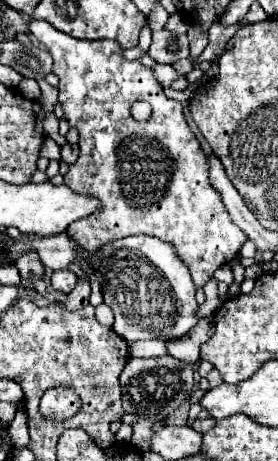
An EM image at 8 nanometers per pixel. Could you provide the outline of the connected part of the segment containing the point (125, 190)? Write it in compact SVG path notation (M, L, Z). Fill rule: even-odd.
M40 19L30 21L30 33L46 45L54 57L52 73L60 77L58 103L62 105L70 127L76 127L80 133L80 157L64 175L64 185L76 193L100 199L100 209L68 225L66 233L88 253L96 253L104 245L136 233L158 237L174 245L176 255L190 269L194 285L204 287L218 267L230 263L238 255L248 237L230 221L218 193L208 183L208 161L182 115L182 105L164 95L152 67L146 67L140 61L124 59L124 49L118 41L74 39ZM134 101L148 101L152 105L152 117L148 121L134 121L130 115Z

